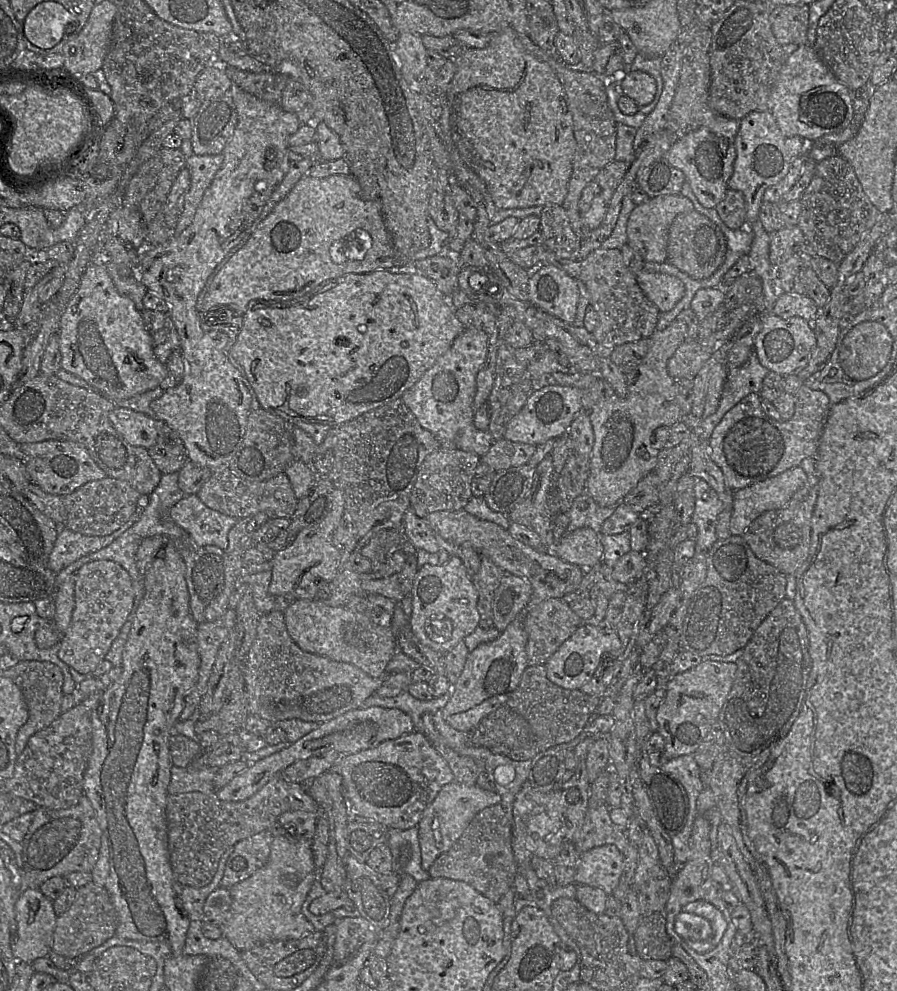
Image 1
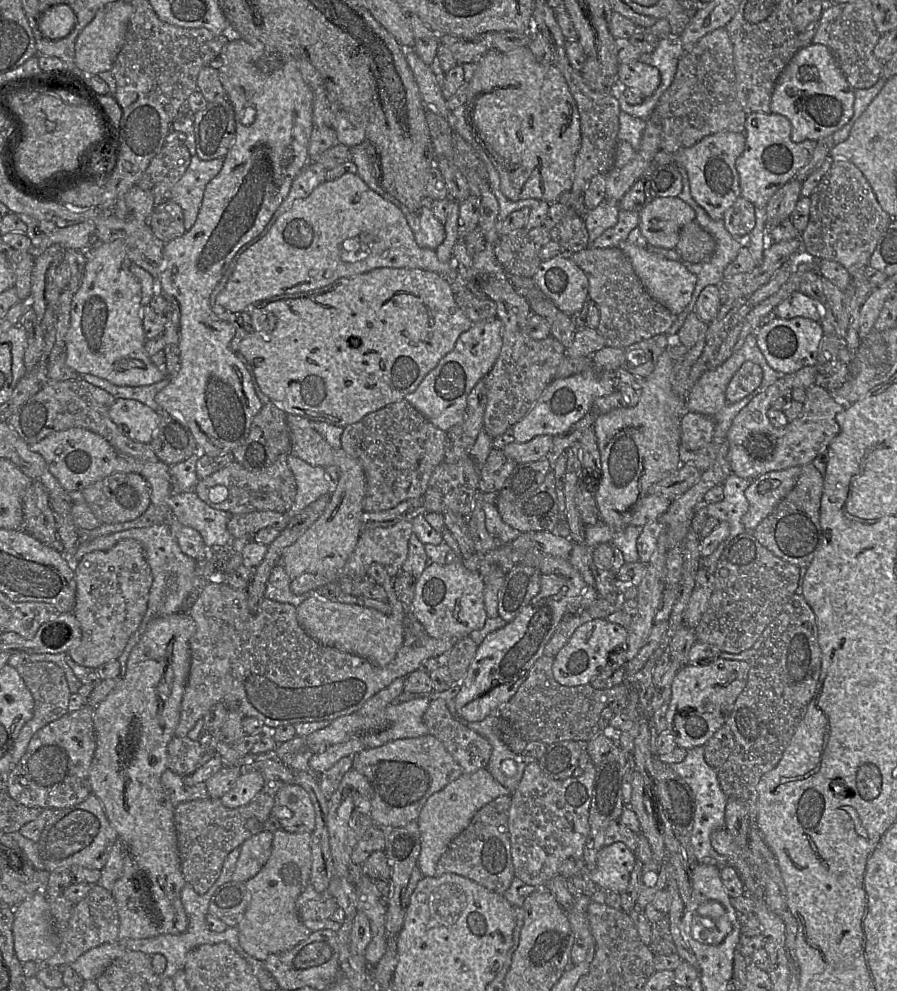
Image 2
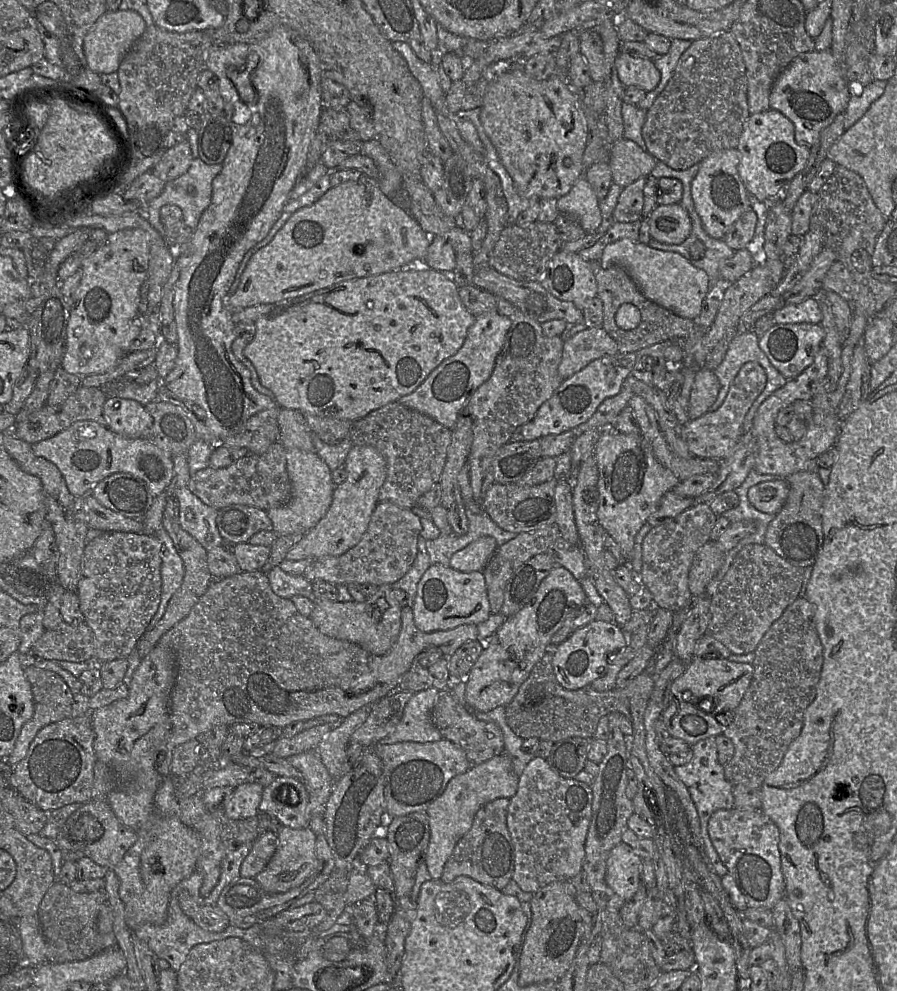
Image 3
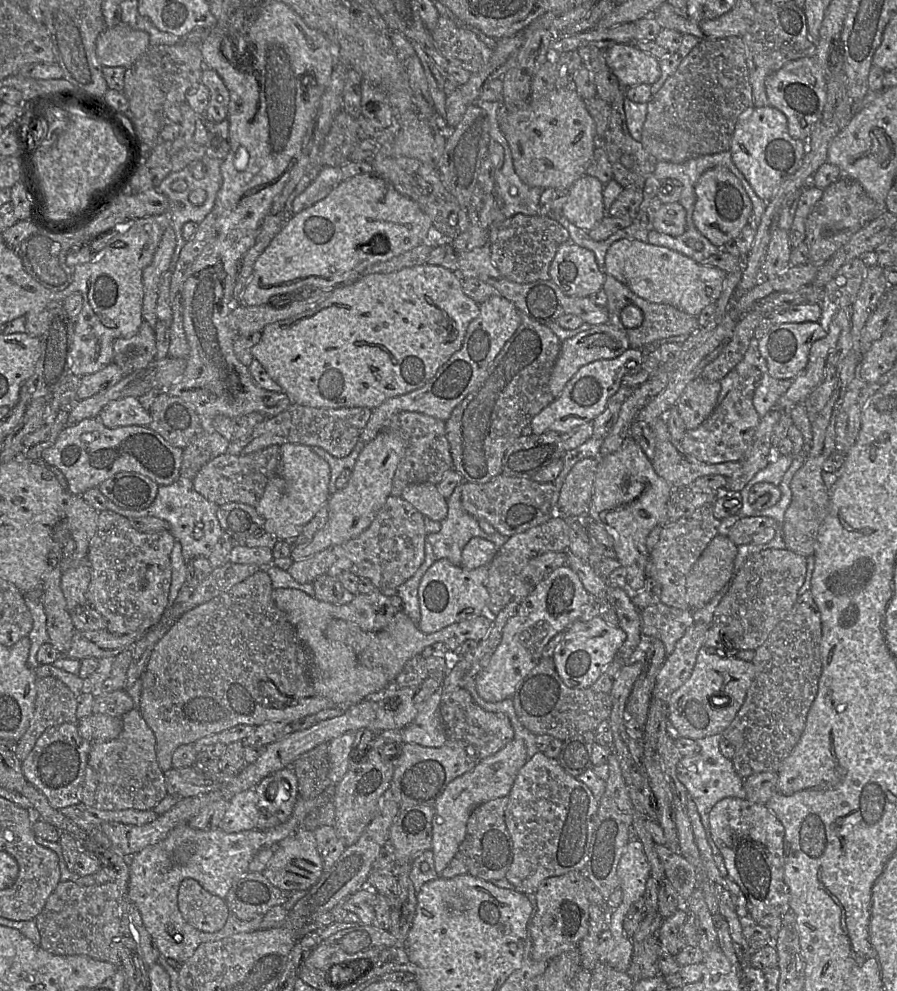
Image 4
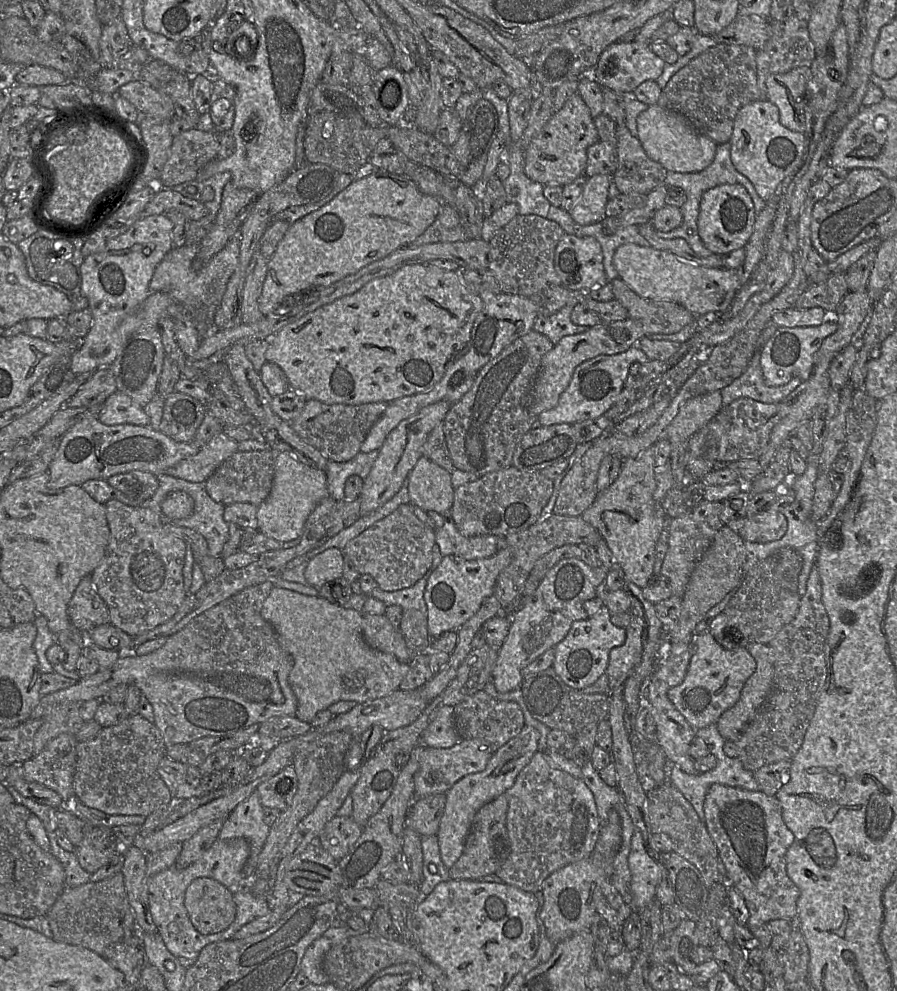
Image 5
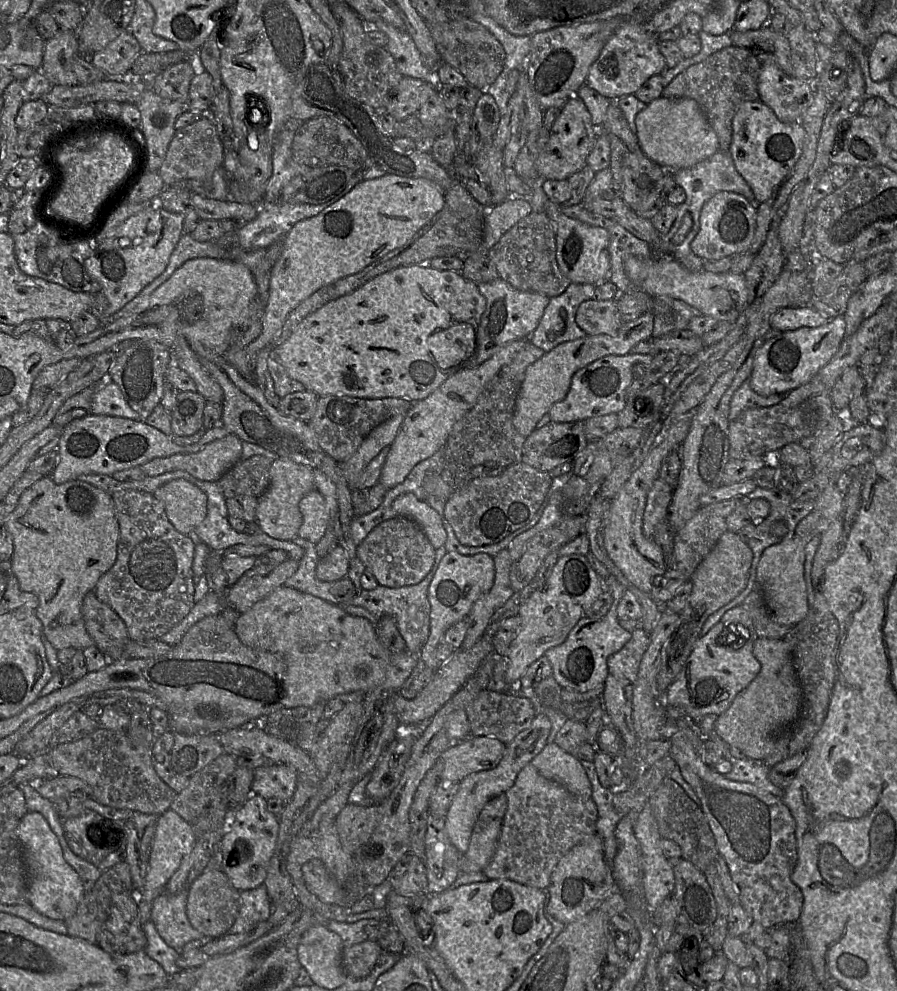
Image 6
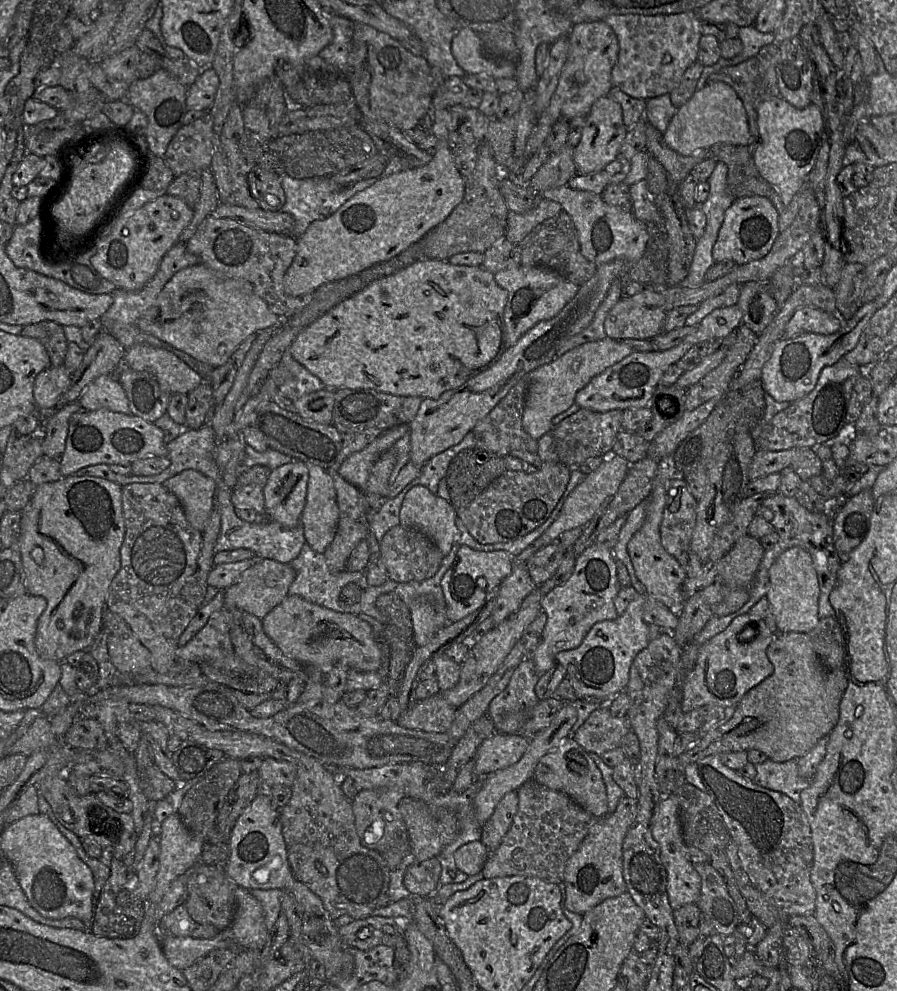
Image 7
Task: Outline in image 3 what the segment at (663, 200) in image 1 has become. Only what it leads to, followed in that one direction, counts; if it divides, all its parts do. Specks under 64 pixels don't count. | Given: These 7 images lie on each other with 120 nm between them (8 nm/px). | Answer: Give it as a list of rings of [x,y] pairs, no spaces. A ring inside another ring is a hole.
[[[680,203],[657,205],[646,217],[648,217],[650,236],[658,242],[680,245],[691,233],[690,216]]]

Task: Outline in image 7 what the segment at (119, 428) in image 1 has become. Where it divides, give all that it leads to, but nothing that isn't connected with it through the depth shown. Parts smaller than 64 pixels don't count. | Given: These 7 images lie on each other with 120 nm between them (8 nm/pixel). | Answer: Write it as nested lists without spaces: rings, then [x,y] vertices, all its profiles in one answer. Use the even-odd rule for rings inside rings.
[[[101,375],[96,378],[79,398],[85,411],[108,409],[113,412],[132,414],[126,393],[113,375]]]

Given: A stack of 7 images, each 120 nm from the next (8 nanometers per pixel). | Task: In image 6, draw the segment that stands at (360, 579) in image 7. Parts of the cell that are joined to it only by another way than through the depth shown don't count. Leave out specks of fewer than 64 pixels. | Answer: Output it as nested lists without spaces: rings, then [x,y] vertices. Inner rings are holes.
[[[298,536],[292,541],[304,549],[304,555],[299,561],[297,571],[284,582],[283,586],[294,588],[337,605],[336,599],[330,592],[332,582],[321,581],[316,576],[316,567],[320,557],[316,553],[315,545]]]

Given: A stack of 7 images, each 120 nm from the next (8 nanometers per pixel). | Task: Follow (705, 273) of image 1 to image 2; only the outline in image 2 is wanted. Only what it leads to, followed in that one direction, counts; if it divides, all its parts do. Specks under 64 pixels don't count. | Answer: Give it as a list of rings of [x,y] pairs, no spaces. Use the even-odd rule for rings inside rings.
[[[693,220],[685,224],[674,248],[685,261],[702,263],[710,260],[716,247],[714,237]]]

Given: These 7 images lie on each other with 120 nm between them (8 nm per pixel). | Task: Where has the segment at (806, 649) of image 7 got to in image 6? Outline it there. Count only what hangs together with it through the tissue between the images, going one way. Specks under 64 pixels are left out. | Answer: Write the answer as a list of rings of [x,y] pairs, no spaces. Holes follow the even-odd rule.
[[[757,638],[753,645],[753,654],[761,665],[754,680],[732,701],[729,708],[718,716],[715,733],[729,746],[739,748],[746,757],[763,760],[771,750],[774,735],[791,725],[798,716],[802,691],[793,666],[790,647],[785,639]]]

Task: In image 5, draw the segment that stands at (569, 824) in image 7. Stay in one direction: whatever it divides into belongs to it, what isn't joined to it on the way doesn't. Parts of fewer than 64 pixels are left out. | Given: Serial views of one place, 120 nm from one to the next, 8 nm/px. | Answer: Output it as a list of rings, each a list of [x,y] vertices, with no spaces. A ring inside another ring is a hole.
[[[538,750],[534,753],[529,763],[519,772],[514,784],[508,790],[506,790],[505,795],[508,800],[506,829],[510,841],[510,853],[505,863],[495,873],[504,883],[515,886],[524,891],[535,893],[541,891],[544,880],[554,871],[570,863],[577,862],[589,857],[595,846],[602,825],[597,813],[594,796],[582,779],[576,778],[563,770],[553,767],[546,760],[544,751]]]

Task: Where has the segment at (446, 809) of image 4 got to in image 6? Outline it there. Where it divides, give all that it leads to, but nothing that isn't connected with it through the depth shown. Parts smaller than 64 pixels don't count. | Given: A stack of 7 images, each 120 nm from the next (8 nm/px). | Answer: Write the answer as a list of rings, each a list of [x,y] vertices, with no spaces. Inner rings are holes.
[[[543,713],[536,714],[530,726],[519,732],[506,744],[503,756],[496,767],[490,770],[474,772],[460,781],[458,792],[445,816],[445,832],[451,844],[461,853],[469,847],[474,825],[484,805],[492,798],[511,788],[520,770],[527,765],[547,744],[551,730],[551,721]]]

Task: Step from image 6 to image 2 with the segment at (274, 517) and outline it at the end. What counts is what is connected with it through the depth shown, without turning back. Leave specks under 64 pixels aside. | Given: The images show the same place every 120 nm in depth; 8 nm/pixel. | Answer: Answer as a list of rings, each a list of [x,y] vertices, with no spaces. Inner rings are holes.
[[[291,454],[287,457],[287,463],[296,481],[294,503],[285,512],[290,520],[320,496],[331,494],[331,480],[329,480],[324,467],[312,466]]]

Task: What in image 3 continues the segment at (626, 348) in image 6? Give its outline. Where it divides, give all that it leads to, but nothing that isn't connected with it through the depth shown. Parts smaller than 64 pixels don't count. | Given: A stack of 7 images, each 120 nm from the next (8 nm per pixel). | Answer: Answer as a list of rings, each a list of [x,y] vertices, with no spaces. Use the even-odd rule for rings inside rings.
[[[588,328],[565,339],[558,373],[565,380],[591,361],[617,354],[618,345],[602,328]]]

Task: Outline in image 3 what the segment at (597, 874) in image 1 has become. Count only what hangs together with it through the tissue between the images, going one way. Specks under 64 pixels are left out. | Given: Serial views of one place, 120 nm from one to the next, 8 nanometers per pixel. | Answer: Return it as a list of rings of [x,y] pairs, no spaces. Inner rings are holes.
[[[625,842],[617,844],[610,852],[605,880],[614,893],[629,900],[641,885],[642,858]]]

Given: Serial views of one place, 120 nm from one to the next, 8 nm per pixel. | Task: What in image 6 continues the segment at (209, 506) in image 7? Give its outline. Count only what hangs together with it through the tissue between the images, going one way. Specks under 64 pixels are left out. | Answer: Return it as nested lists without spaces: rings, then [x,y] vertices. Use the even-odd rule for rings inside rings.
[[[183,478],[167,482],[153,494],[163,502],[169,521],[182,534],[192,535],[193,530],[206,517],[206,494]]]

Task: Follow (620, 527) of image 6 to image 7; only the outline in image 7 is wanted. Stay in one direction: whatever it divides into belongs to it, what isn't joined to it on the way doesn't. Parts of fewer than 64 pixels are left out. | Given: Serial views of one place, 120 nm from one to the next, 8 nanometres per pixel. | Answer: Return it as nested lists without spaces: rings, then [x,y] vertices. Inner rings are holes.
[[[661,475],[655,476],[652,481],[652,490],[648,496],[646,505],[646,517],[642,527],[632,536],[627,545],[635,575],[645,587],[648,596],[661,602],[666,607],[677,610],[681,607],[686,597],[683,593],[683,583],[686,573],[679,561],[668,554],[660,539],[660,524],[663,518],[663,510],[667,500],[667,491],[661,480]]]

